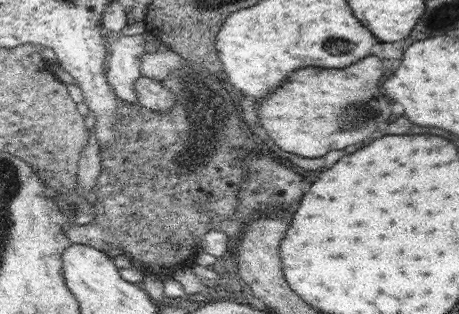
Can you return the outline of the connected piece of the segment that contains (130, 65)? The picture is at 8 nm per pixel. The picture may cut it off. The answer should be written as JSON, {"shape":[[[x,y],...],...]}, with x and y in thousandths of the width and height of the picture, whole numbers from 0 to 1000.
{"shape":[[[264,102],[235,105],[229,124],[237,153],[233,258],[257,315],[301,344],[305,334],[292,261],[309,229],[309,185],[318,169],[312,150],[316,105],[296,115],[270,115]]]}

